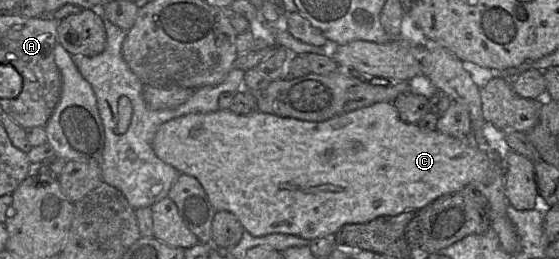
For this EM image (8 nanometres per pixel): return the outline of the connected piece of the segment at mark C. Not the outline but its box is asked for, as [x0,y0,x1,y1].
[152,102,492,241]

